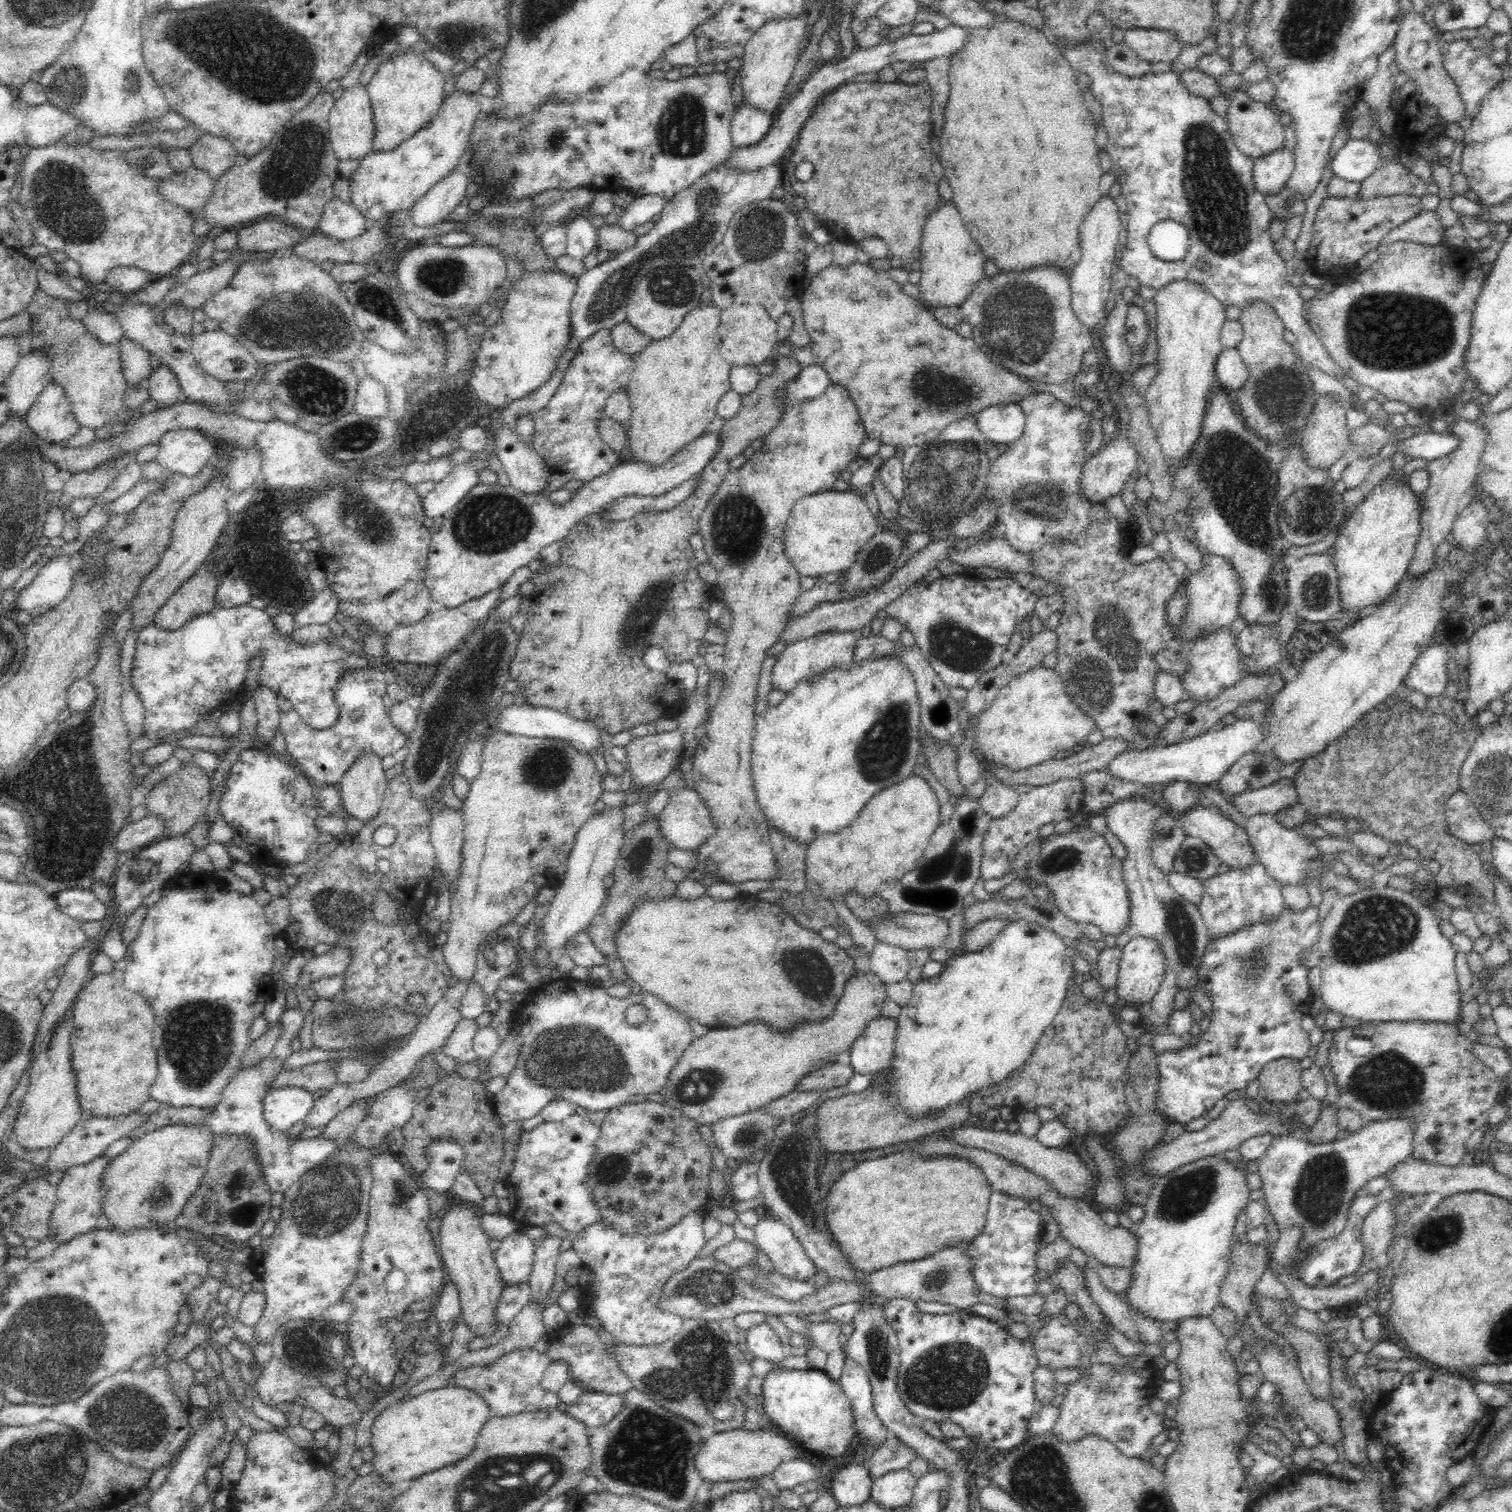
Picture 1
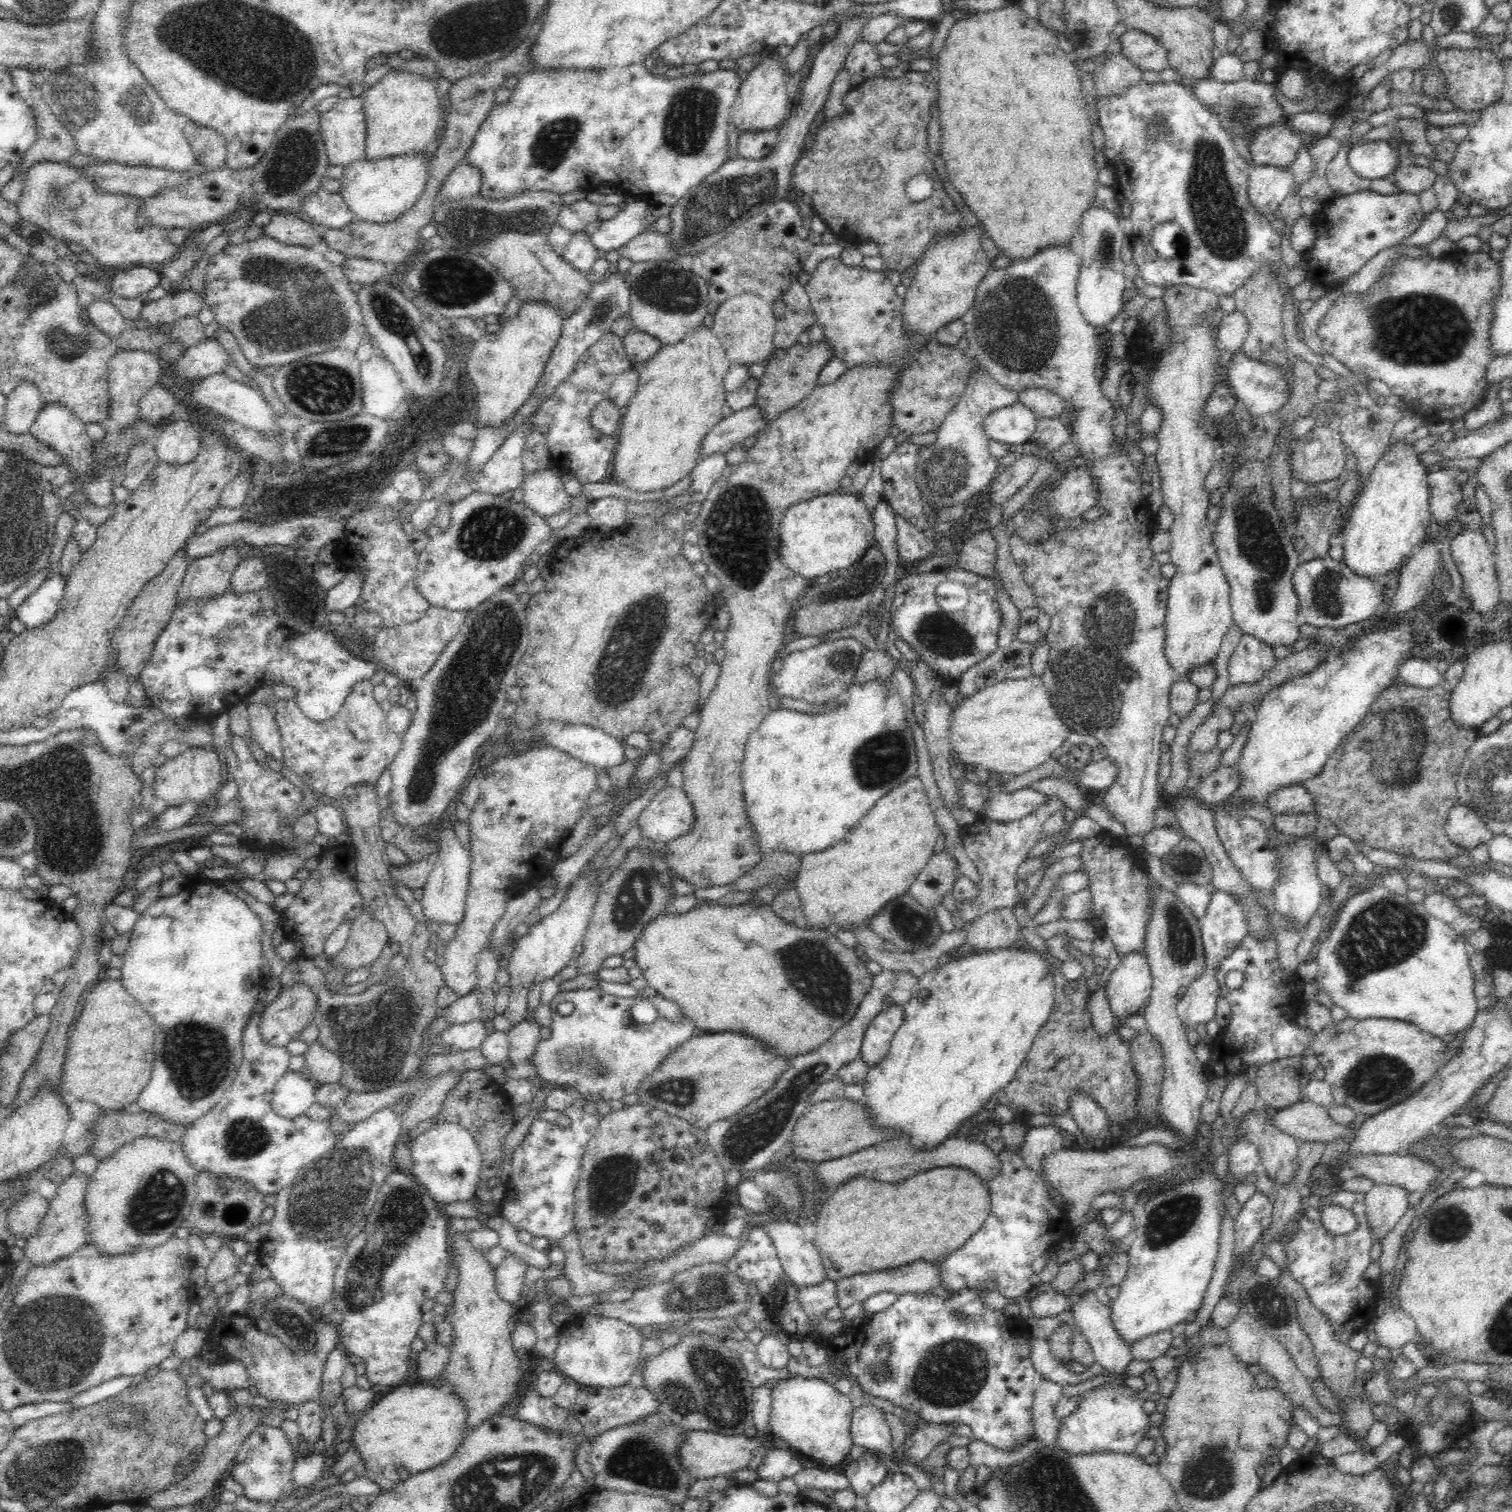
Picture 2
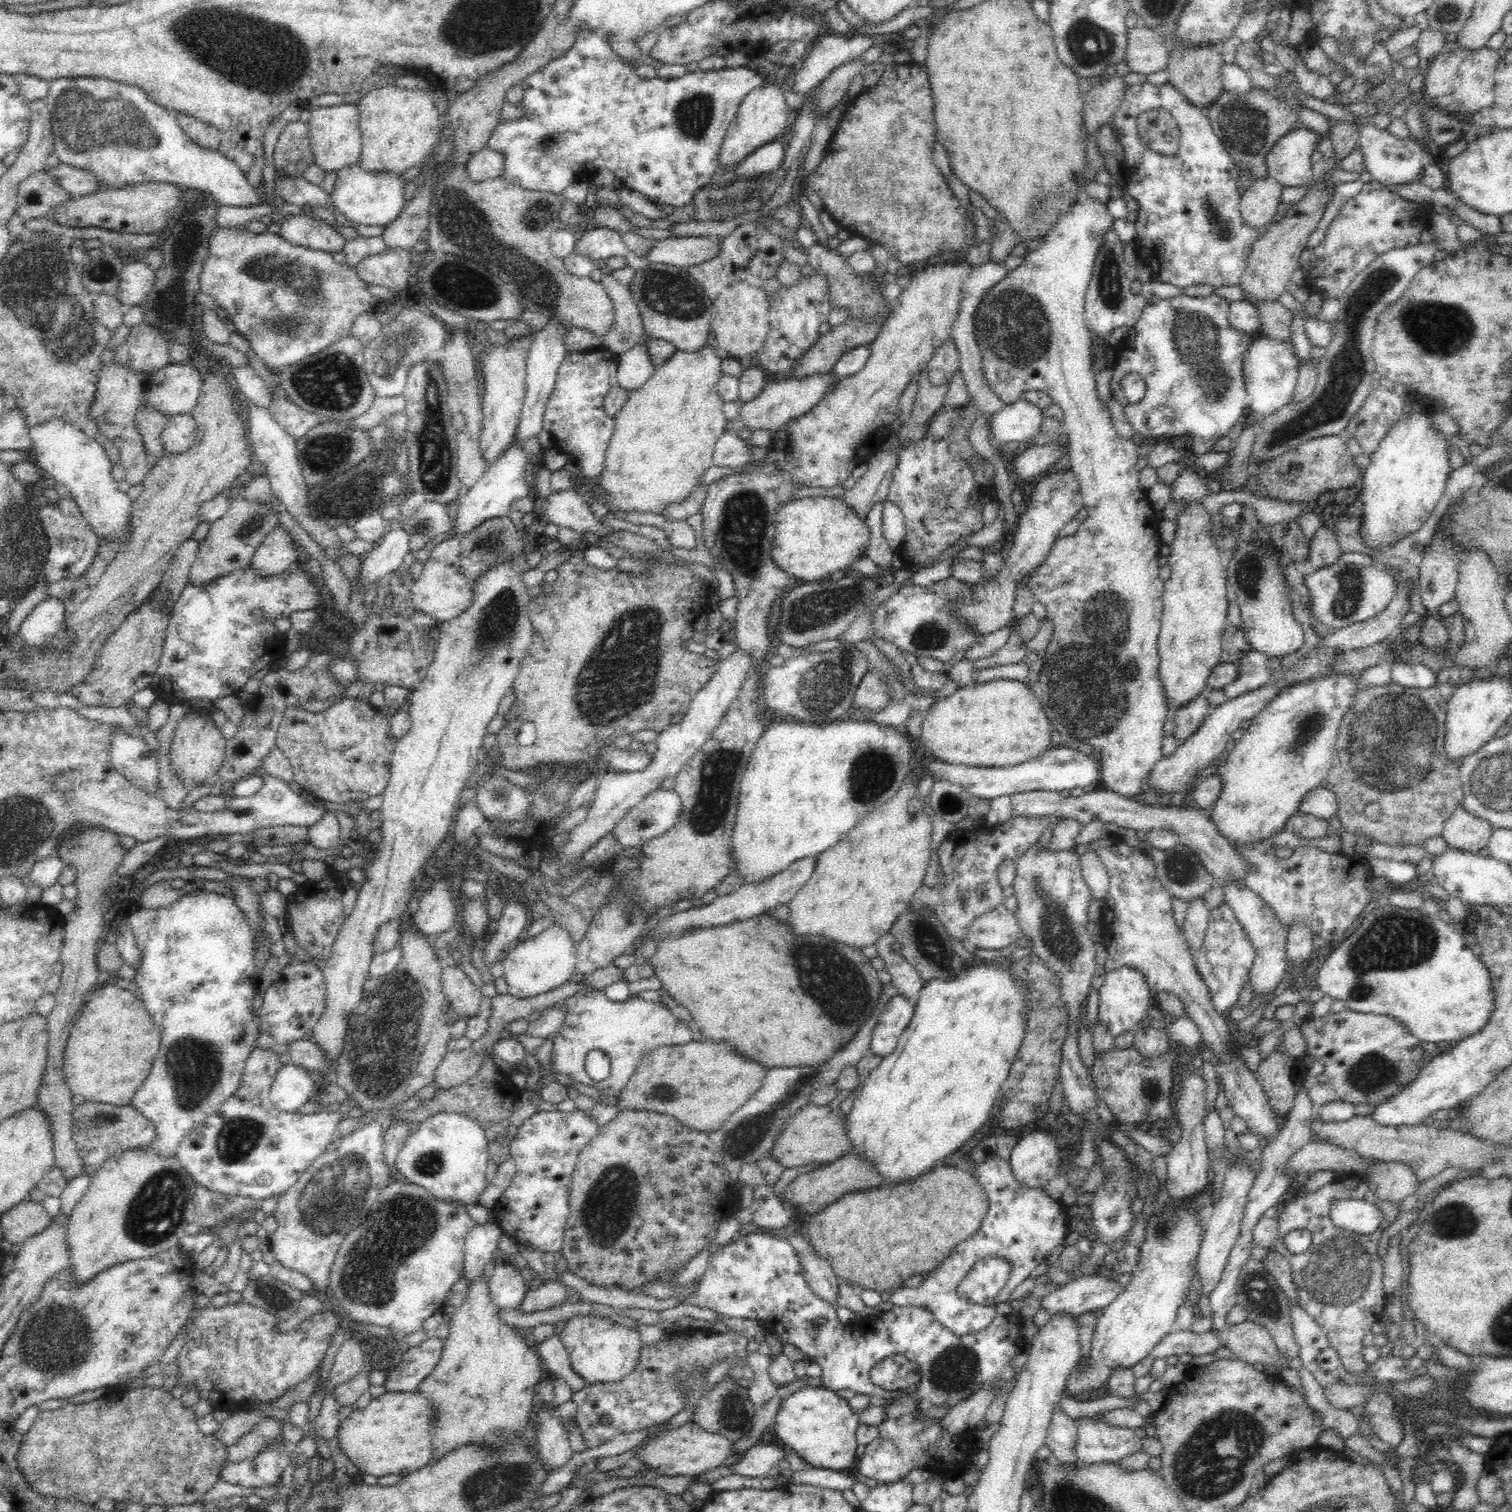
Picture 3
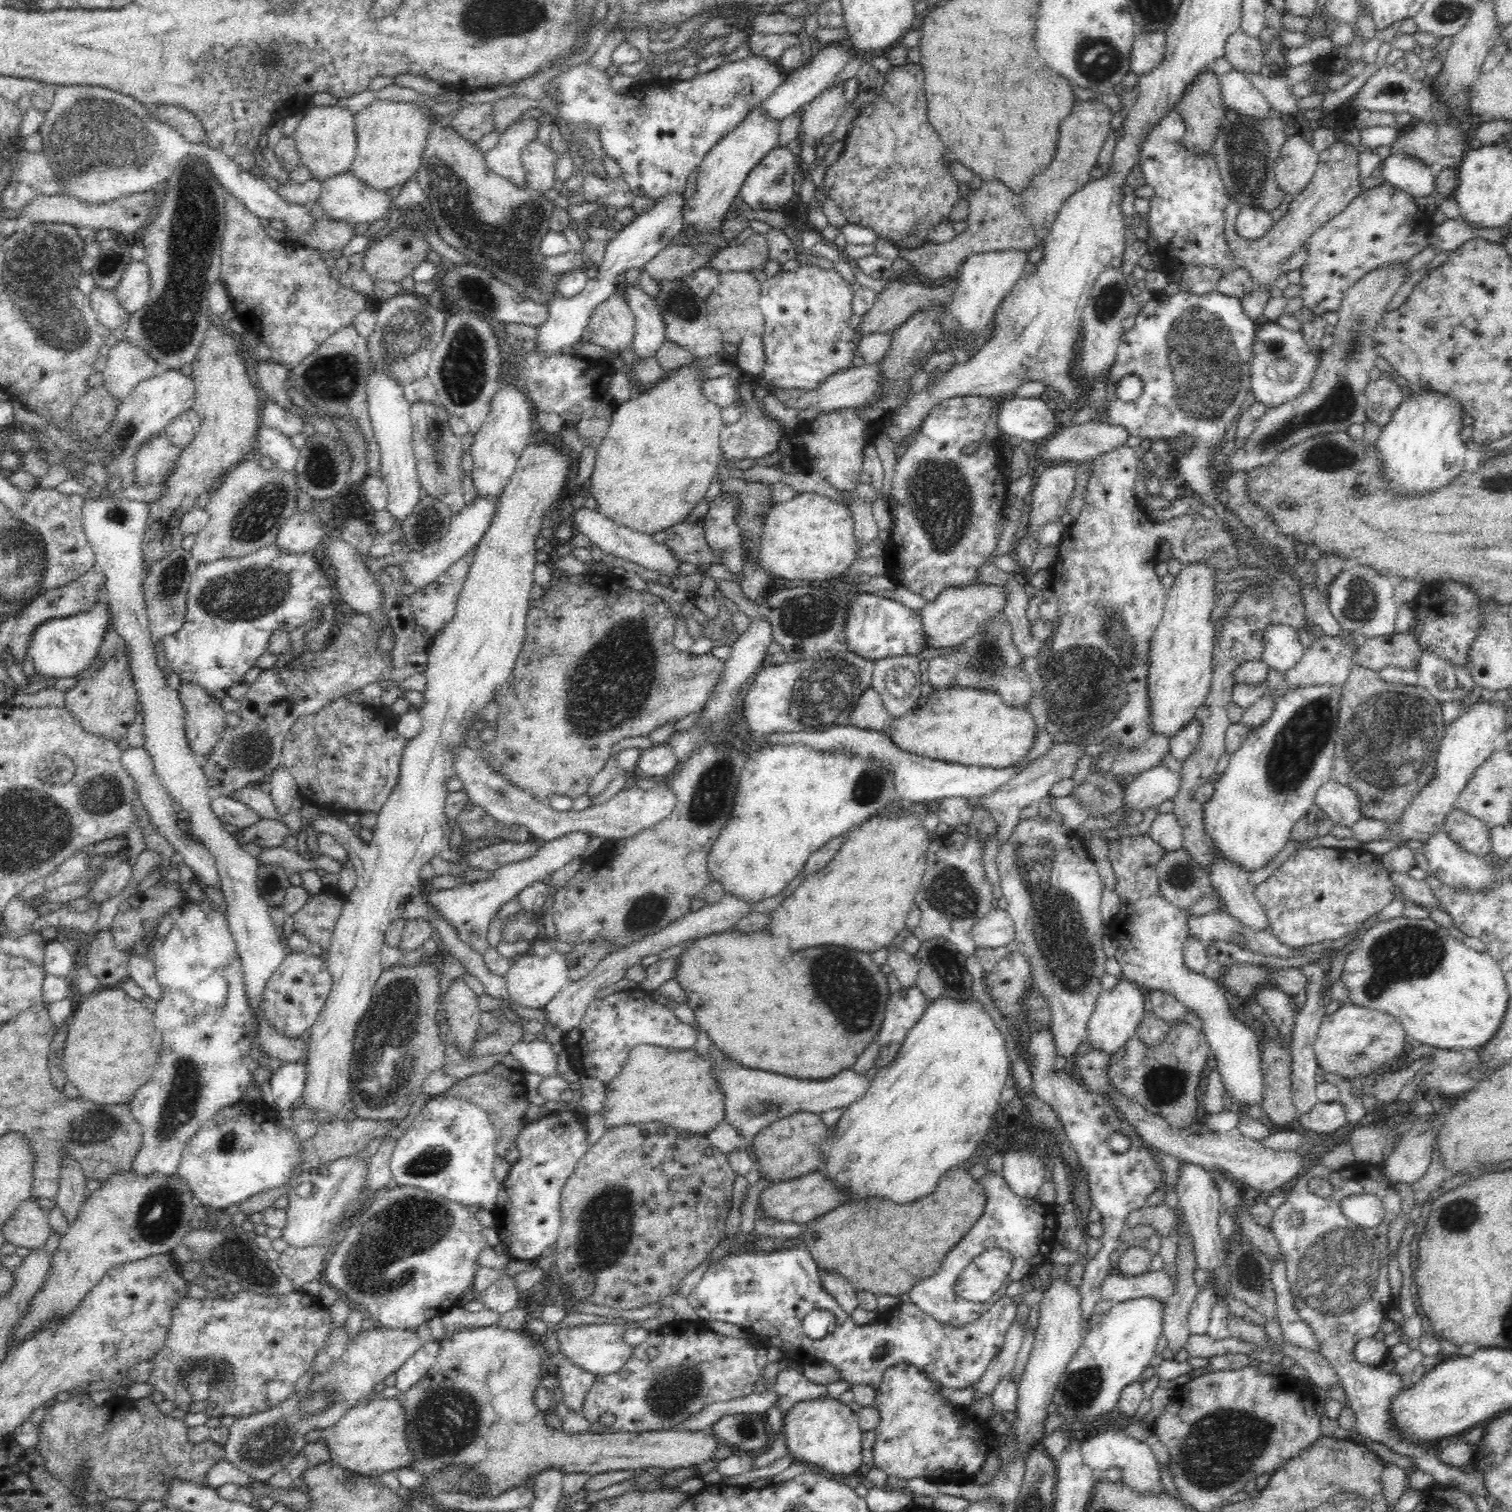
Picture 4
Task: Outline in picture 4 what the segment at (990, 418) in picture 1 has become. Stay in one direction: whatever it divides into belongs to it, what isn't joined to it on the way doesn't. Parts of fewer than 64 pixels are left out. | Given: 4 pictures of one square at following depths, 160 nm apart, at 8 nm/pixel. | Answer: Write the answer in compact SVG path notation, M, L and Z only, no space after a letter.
M1010 397L1001 401L997 416L1002 435L1032 443L1050 435L1054 428L1054 413L1041 398Z

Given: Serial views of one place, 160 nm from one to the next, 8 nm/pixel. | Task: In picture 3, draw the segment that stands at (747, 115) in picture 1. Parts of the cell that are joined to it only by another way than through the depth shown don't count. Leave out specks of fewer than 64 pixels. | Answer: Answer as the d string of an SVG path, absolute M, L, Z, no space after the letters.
M783 138L770 140L760 148L754 148L748 156L744 156L735 167L737 176L756 178L762 174L770 174L782 164L785 142Z

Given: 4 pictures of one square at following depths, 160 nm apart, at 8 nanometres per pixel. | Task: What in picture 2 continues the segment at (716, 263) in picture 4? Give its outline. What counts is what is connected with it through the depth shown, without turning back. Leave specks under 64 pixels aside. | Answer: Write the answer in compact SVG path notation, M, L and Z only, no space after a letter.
M643 230L638 236L620 246L617 250L621 257L634 262L648 260L670 260L676 258L676 251L670 249L668 237L664 232L650 232Z

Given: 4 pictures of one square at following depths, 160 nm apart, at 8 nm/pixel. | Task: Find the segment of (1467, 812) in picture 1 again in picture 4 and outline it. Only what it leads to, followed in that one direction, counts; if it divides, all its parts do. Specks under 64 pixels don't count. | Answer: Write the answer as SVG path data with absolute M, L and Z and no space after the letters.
M1461 809L1446 816L1442 832L1446 832L1446 836L1472 855L1491 857L1489 827Z

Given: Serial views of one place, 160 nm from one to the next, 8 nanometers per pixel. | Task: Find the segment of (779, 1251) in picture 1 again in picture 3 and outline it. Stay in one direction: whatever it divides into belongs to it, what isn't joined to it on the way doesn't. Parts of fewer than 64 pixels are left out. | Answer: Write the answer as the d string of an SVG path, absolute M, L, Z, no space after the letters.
M796 1234L788 1236L790 1249L794 1249L800 1261L800 1267L808 1289L825 1302L834 1303L837 1298L839 1282L830 1264L824 1258L818 1257L808 1238Z

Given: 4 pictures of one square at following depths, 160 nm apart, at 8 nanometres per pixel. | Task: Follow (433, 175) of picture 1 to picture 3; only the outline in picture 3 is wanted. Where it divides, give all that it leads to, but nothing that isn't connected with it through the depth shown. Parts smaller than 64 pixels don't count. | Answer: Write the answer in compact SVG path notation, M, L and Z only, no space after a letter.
M359 163L349 164L337 171L336 184L331 192L335 208L342 212L348 220L358 225L386 226L399 217L400 211L406 204L406 181L402 174L393 172L370 172Z

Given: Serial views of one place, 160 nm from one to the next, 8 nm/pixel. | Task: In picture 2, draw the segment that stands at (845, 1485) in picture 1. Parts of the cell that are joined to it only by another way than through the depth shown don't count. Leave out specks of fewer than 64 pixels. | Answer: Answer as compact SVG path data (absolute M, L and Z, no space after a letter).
M864 1455L857 1461L850 1462L845 1468L843 1475L848 1479L848 1488L854 1491L859 1502L865 1502L868 1493L886 1478L886 1468L878 1463L872 1455Z

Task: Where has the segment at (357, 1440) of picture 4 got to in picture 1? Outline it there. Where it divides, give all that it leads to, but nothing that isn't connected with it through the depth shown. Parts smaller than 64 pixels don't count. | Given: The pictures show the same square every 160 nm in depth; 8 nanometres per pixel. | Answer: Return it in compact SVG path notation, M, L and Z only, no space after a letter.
M449 1385L437 1390L429 1390L410 1400L397 1401L388 1406L373 1423L372 1437L369 1444L374 1450L372 1459L374 1471L384 1482L393 1484L398 1492L408 1490L413 1480L438 1470L439 1468L457 1463L474 1450L481 1428L491 1417L490 1406L474 1390L456 1385Z

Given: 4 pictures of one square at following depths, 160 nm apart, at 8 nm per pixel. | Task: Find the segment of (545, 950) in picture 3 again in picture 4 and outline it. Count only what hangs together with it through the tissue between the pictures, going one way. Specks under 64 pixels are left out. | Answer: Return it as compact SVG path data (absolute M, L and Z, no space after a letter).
M556 949L545 956L538 956L528 950L521 956L511 960L508 972L503 976L507 982L507 989L510 999L515 1004L520 1004L526 1008L543 1008L543 1006L554 998L568 983L571 982L569 977L569 964L567 963L564 953Z

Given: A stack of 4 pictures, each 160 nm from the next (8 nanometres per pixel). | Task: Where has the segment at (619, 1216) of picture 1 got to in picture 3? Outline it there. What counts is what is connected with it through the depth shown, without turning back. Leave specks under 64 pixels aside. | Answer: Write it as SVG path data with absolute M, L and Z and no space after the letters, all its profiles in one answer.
M630 1108L619 1110L619 1113L608 1124L600 1125L596 1136L580 1151L577 1167L573 1172L572 1184L569 1188L570 1216L564 1233L564 1242L559 1252L560 1257L568 1261L568 1270L576 1276L584 1278L594 1286L610 1287L617 1285L621 1289L629 1290L646 1285L653 1280L669 1280L669 1271L682 1269L688 1262L709 1246L716 1236L716 1230L724 1216L734 1214L734 1196L727 1196L733 1181L722 1162L722 1155L714 1146L709 1133L690 1128L664 1113Z

